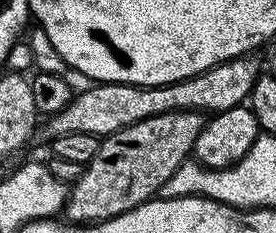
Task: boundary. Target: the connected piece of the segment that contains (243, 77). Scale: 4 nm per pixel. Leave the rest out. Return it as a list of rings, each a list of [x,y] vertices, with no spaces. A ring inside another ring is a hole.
[[[254,57],[229,59],[207,71],[195,73],[192,77],[181,79],[175,83],[165,83],[159,87],[137,87],[131,83],[94,83],[87,91],[79,90],[69,105],[60,109],[60,113],[49,116],[46,127],[47,136],[53,137],[64,133],[92,133],[105,137],[124,129],[128,125],[136,125],[136,121],[144,121],[148,117],[156,117],[160,113],[173,111],[196,111],[199,113],[217,113],[233,107],[243,106],[250,96],[255,94],[258,83],[258,63]]]

